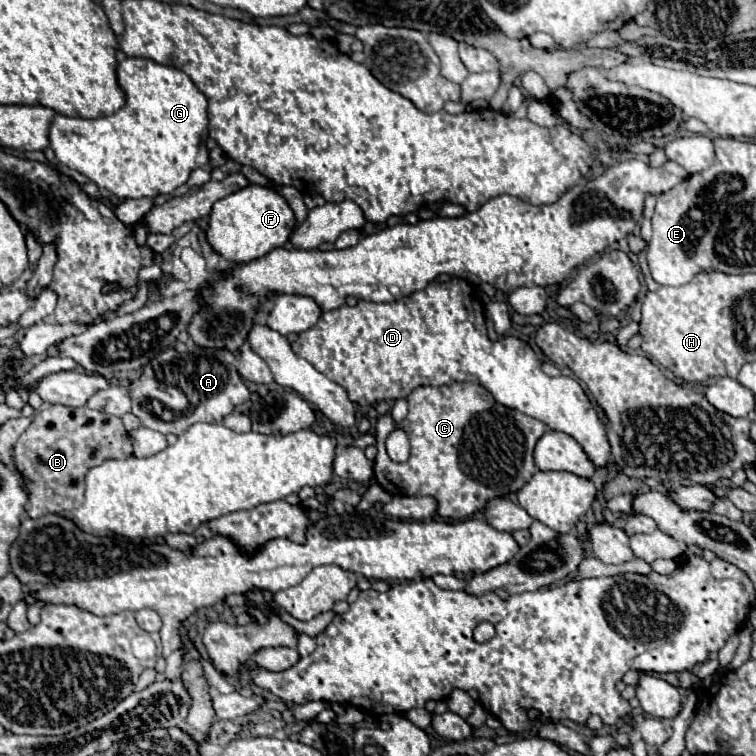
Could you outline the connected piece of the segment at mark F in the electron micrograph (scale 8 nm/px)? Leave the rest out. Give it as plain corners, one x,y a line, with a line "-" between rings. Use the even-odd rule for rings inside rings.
250,184
214,203
210,211
206,239
220,257
234,265
242,265
264,257
272,249
284,247
290,239
294,225
294,213
284,197
268,187

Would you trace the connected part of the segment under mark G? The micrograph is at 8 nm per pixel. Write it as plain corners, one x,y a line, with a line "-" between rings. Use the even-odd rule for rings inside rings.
126,57
118,63
116,77
118,85
126,95
124,107
112,115
98,119
56,115
50,123
50,149
62,165
86,175
100,189
108,189
118,199
138,199
174,193
176,187
188,181
194,169
208,165
208,101
184,71
154,63
152,59

